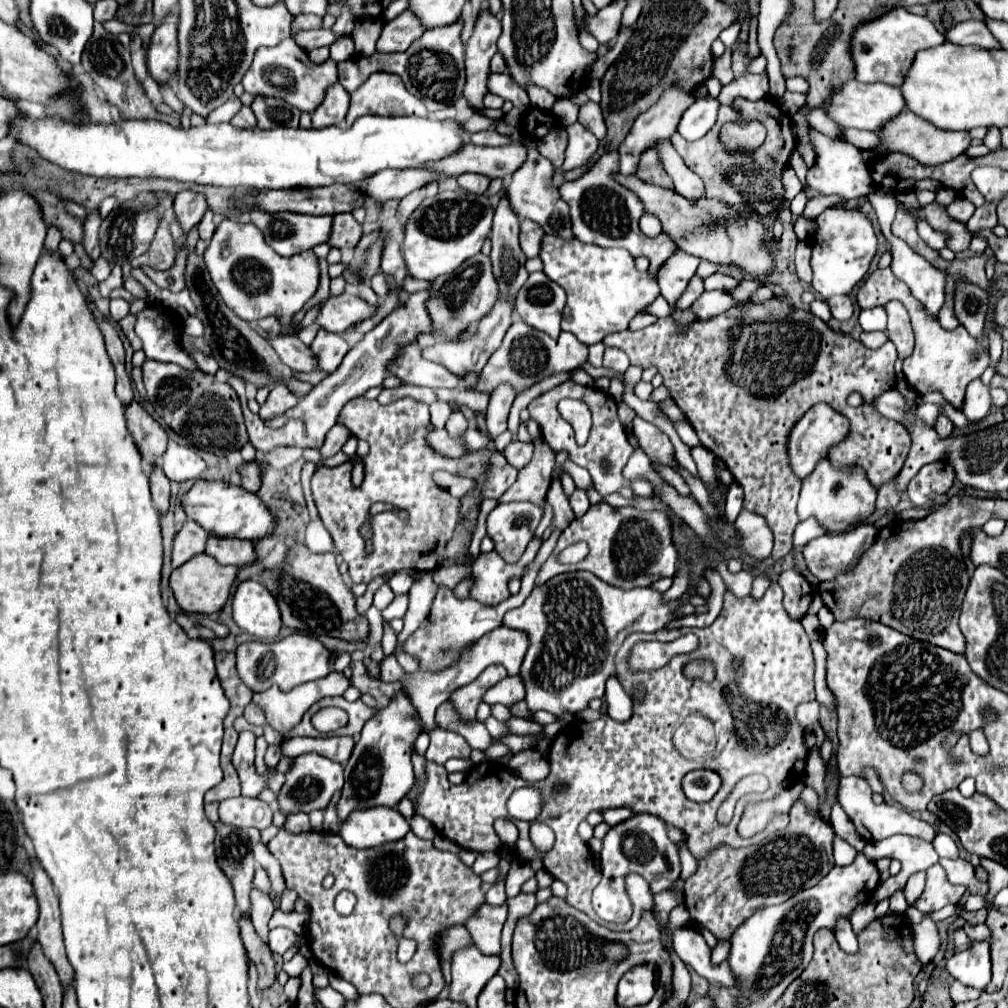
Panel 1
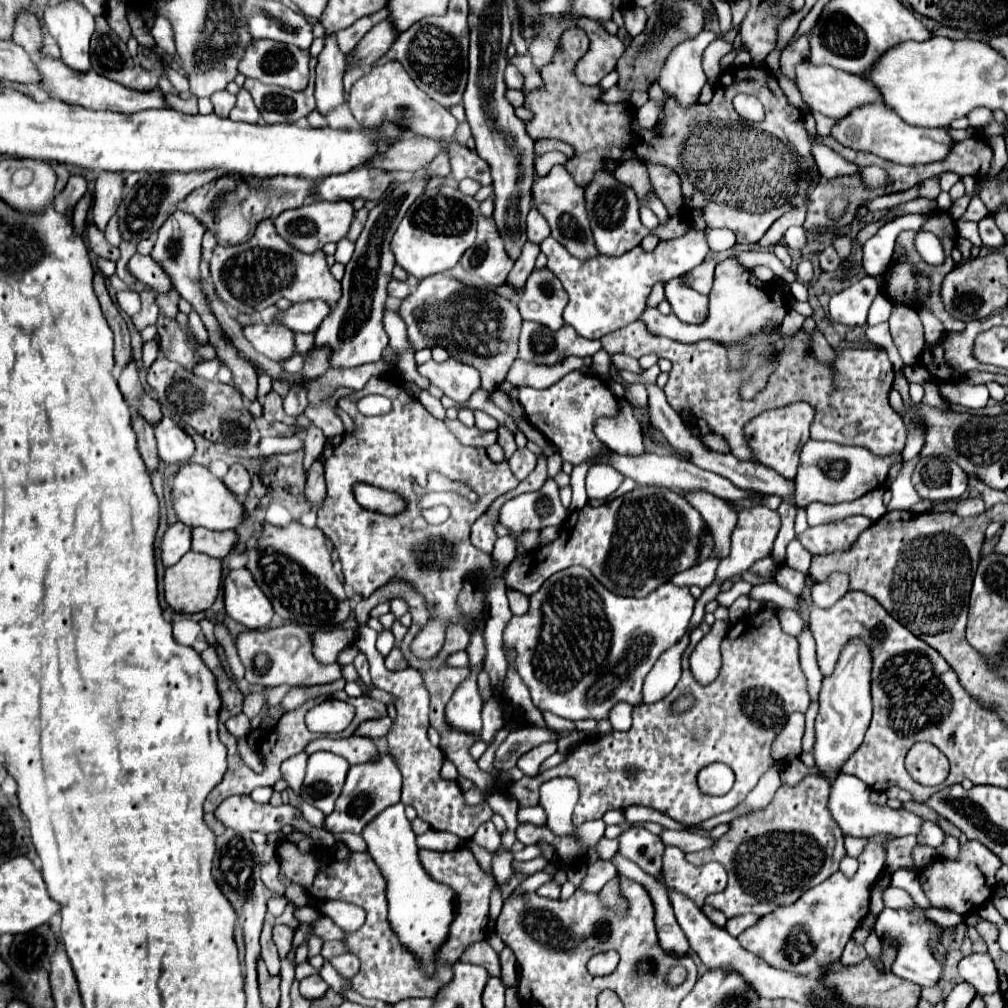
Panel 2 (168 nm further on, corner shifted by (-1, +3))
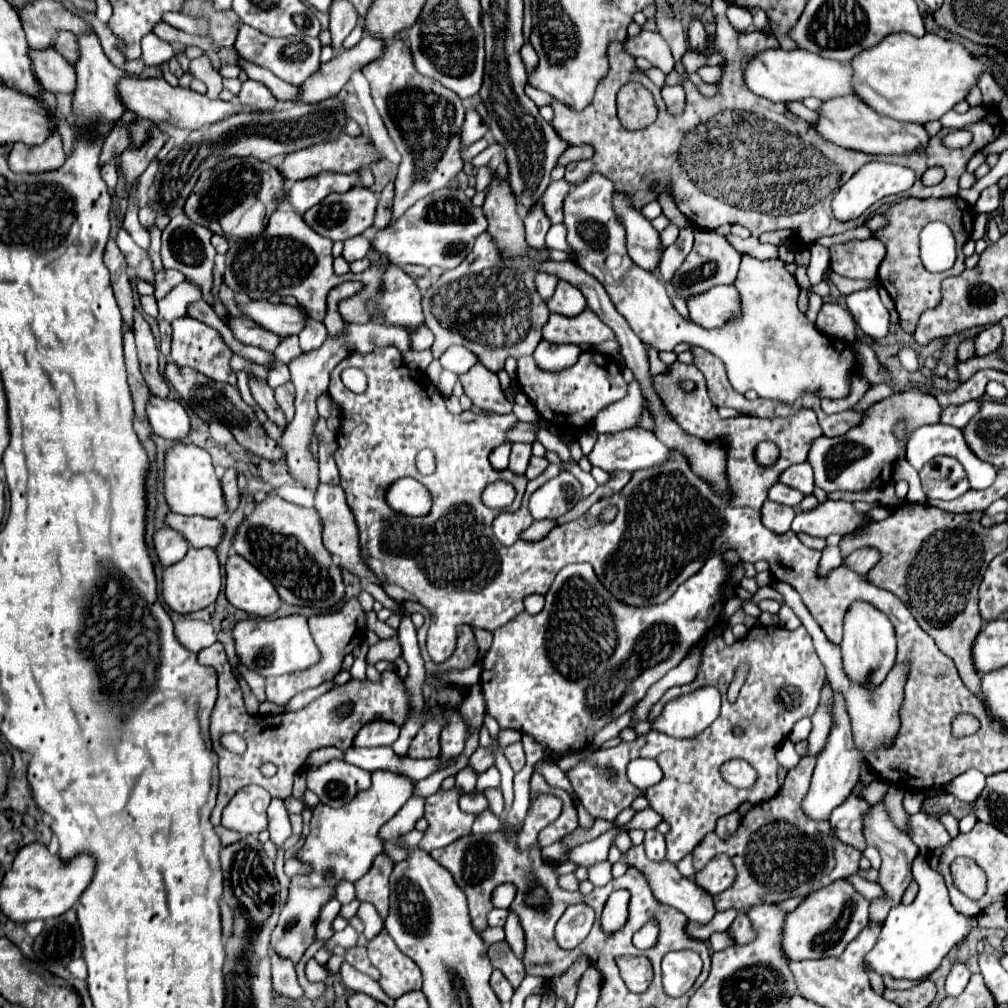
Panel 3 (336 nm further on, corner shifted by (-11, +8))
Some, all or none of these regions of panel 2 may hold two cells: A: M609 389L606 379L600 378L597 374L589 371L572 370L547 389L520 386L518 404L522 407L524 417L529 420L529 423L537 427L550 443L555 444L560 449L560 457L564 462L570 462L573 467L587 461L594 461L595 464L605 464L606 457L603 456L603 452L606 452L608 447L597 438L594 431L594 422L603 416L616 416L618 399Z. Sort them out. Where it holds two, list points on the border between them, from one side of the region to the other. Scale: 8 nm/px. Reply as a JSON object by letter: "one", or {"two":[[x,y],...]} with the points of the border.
{"A":"one"}

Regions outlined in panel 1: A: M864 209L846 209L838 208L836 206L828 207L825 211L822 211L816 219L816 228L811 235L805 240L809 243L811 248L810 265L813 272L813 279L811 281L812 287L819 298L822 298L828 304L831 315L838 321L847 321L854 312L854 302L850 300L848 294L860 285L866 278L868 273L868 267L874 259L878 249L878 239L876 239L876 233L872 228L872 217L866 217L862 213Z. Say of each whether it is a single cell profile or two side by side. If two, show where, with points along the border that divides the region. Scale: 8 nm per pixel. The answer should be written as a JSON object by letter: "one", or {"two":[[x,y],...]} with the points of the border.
{"A":"one"}

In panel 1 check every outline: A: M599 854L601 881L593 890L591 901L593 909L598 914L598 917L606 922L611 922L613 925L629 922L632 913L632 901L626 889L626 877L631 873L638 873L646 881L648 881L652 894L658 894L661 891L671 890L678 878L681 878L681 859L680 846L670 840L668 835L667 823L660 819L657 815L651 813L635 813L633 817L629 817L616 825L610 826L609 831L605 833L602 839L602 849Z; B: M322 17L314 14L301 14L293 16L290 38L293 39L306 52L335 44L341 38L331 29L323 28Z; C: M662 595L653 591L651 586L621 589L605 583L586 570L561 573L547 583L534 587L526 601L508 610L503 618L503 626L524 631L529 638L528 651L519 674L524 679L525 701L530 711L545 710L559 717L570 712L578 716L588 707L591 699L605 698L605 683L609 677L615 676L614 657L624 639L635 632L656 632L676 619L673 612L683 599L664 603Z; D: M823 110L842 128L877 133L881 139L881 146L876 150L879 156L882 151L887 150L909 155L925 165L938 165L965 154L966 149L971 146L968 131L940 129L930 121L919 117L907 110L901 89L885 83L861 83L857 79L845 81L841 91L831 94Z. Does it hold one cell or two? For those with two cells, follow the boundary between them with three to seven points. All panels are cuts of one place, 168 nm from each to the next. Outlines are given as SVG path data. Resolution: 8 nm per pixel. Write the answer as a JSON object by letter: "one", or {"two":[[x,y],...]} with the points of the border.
{"A":"one","B":{"two":[[322,28],[301,29],[294,39]]},"C":"one","D":{"two":[[906,110],[903,110],[890,120],[878,133]]}}

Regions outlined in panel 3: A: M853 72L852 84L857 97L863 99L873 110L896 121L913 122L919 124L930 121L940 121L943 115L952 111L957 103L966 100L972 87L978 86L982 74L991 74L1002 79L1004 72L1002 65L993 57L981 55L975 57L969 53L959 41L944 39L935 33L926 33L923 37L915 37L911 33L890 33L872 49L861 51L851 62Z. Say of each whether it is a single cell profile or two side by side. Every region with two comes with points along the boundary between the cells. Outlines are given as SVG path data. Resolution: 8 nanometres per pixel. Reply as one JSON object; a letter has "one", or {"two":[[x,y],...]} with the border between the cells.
{"A":"one"}

